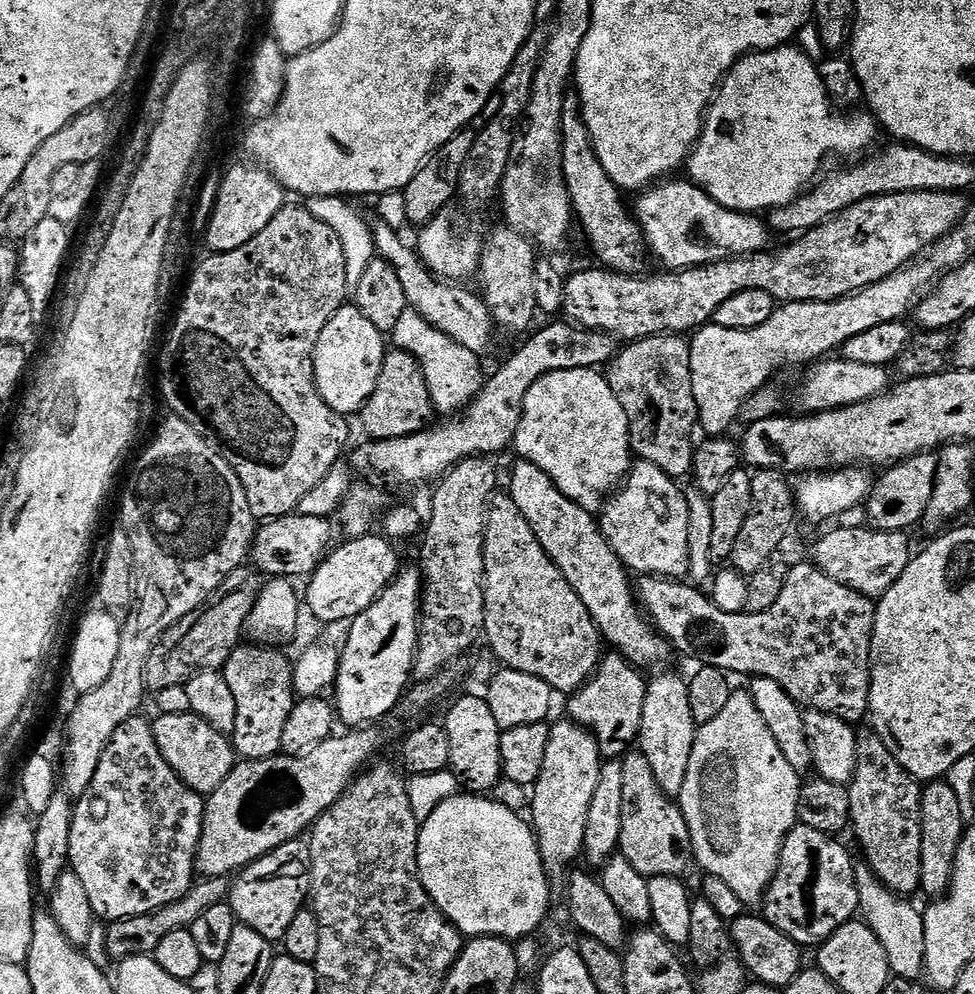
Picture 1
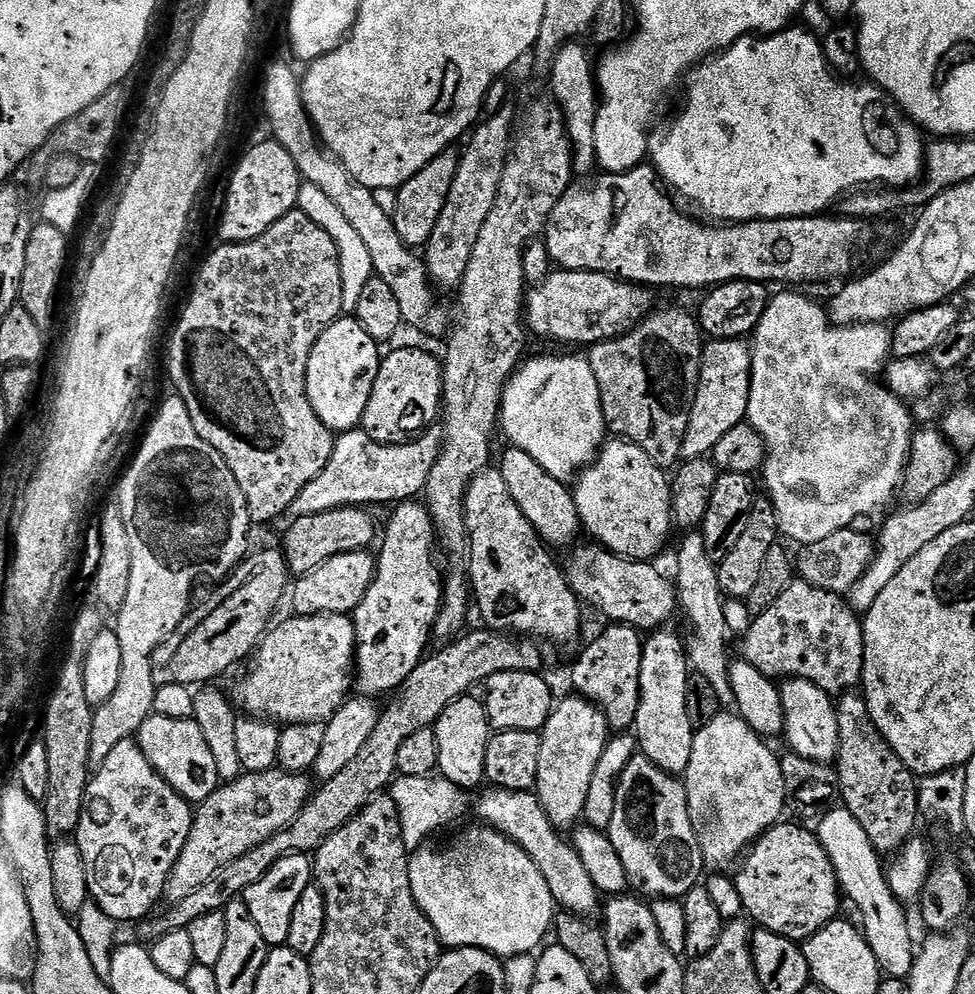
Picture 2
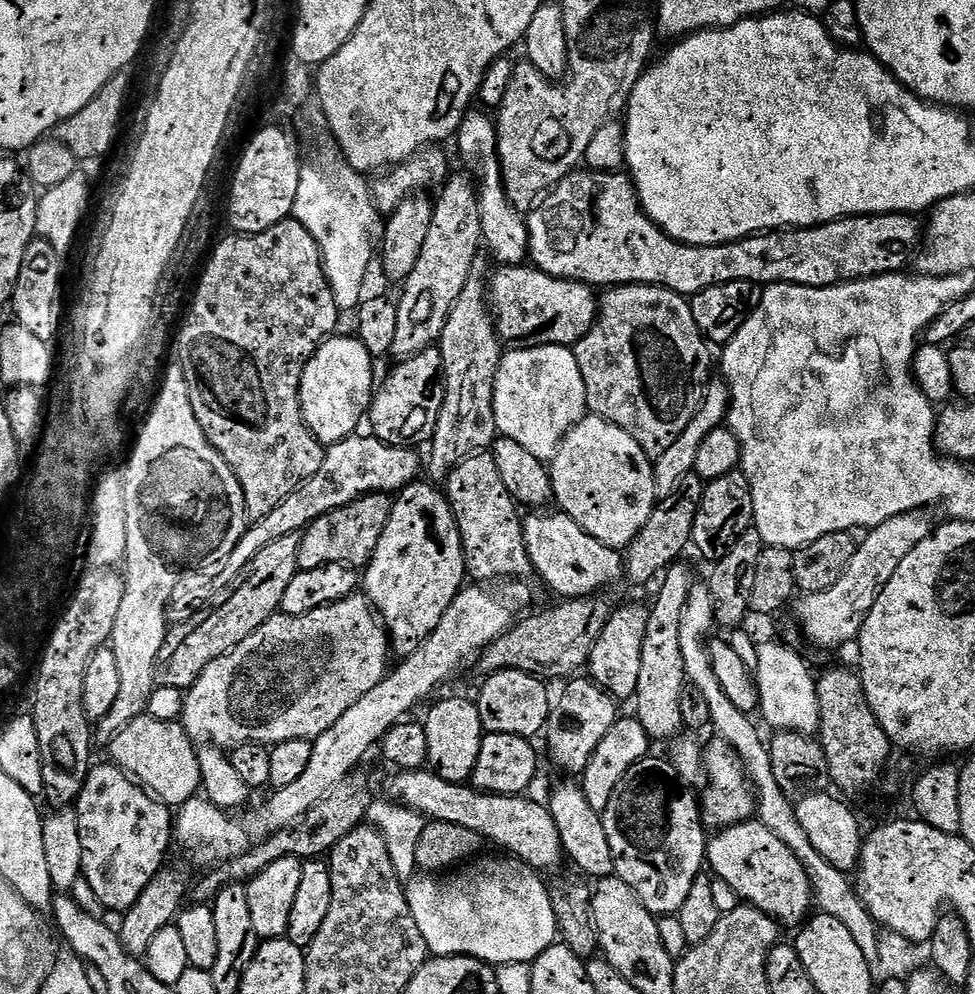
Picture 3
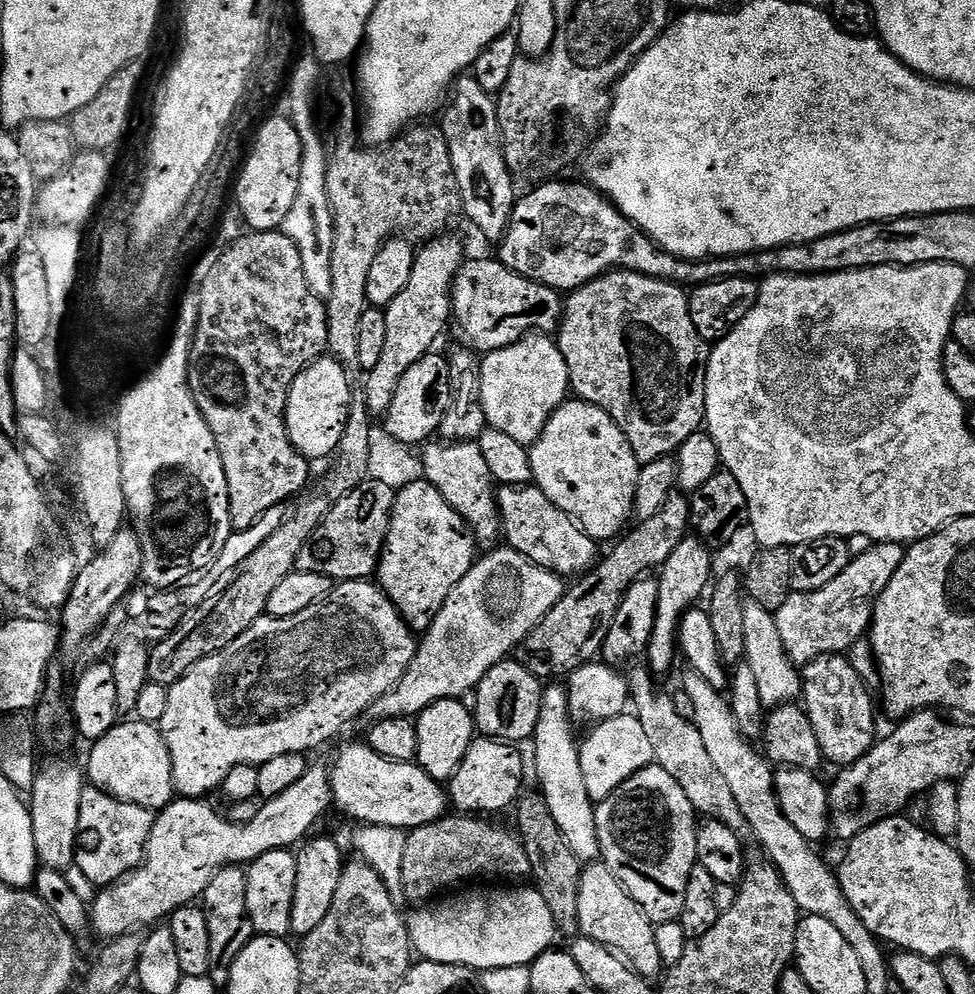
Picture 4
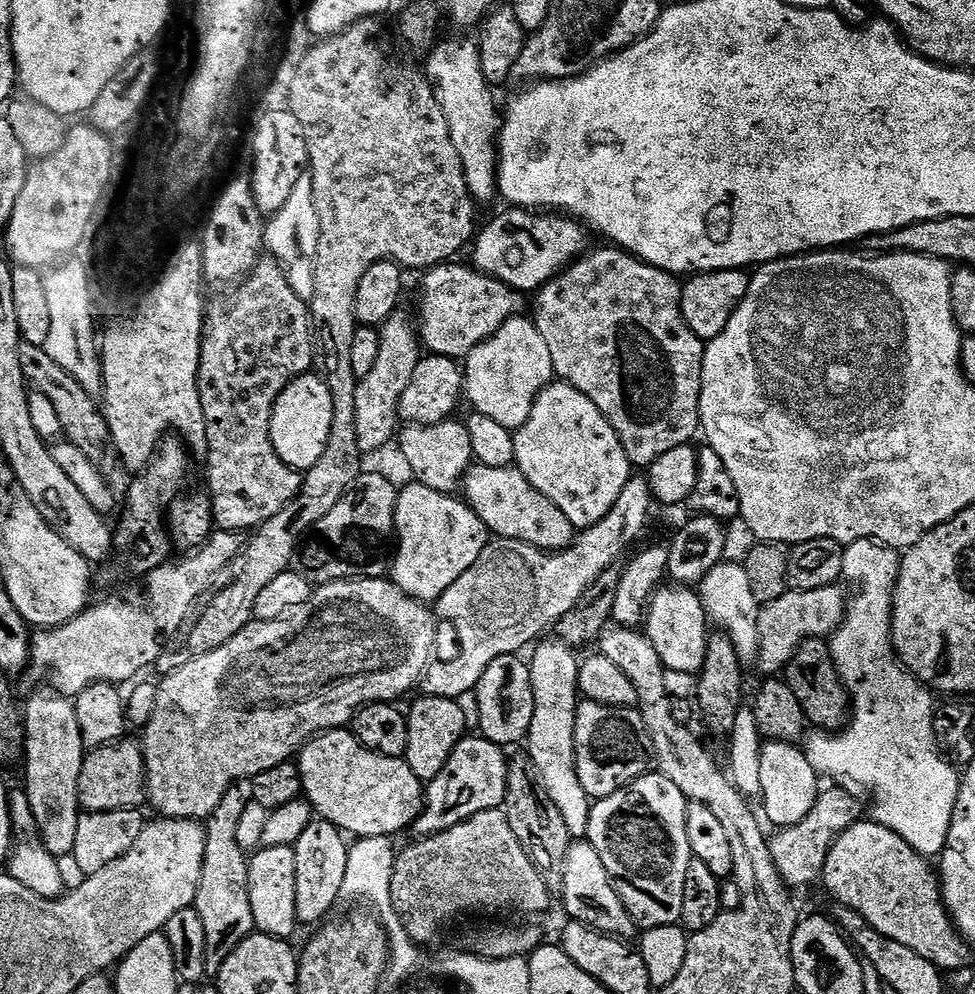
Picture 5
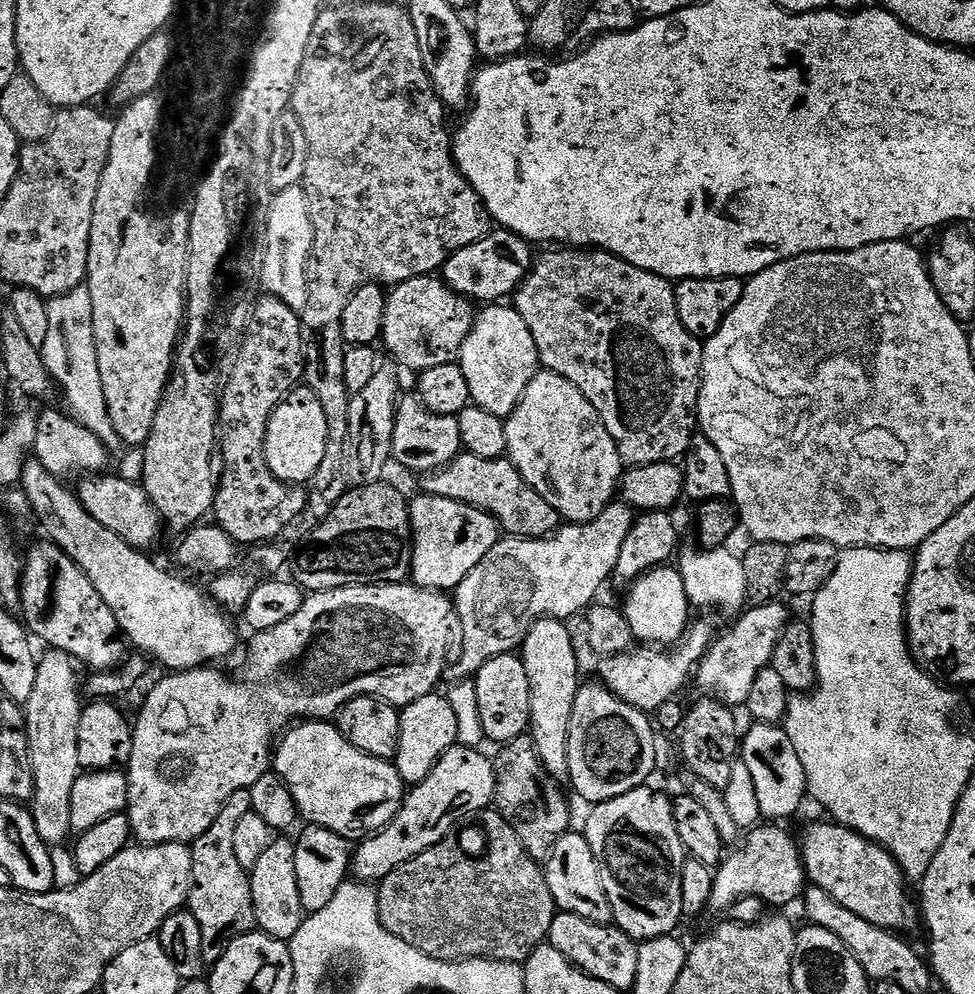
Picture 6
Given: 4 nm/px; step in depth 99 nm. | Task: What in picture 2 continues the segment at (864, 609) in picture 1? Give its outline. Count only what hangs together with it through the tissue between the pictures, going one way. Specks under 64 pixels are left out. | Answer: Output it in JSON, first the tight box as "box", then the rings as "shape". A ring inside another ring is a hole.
{"box":[566,543,864,694],"shape":[[[577,543],[571,549],[566,563],[566,575],[568,585],[576,591],[585,605],[597,608],[604,616],[609,616],[609,621],[617,624],[629,624],[632,628],[644,634],[651,634],[667,625],[672,615],[677,615],[678,601],[676,599],[676,586],[671,579],[668,580],[655,568],[655,563],[643,560],[626,560],[622,556],[616,556],[607,548],[595,543]],[[799,578],[793,579],[792,584],[782,590],[778,602],[753,619],[750,630],[743,632],[741,640],[744,641],[740,644],[739,655],[767,676],[809,680],[829,694],[843,694],[861,687],[864,678],[864,625],[856,609],[841,593],[827,592]]]}

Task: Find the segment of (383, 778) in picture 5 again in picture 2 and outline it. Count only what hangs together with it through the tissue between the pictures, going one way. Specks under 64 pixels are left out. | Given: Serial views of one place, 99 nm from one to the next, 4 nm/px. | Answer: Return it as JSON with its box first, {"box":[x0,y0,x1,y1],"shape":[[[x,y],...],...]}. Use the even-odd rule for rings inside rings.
{"box":[474,787,602,918],"shape":[[[493,787],[492,792],[488,792],[480,801],[475,801],[474,812],[480,815],[479,823],[481,825],[495,828],[506,838],[510,838],[518,846],[522,846],[522,850],[526,850],[526,854],[530,854],[530,862],[534,862],[534,866],[538,866],[538,870],[542,870],[542,878],[546,878],[546,886],[550,886],[550,894],[556,899],[557,905],[565,912],[572,912],[575,916],[592,918],[601,911],[602,893],[594,886],[594,878],[590,878],[590,873],[586,871],[586,865],[582,862],[582,858],[578,854],[578,850],[567,839],[562,837],[561,829],[552,825],[550,818],[546,814],[546,810],[542,810],[542,802],[536,797],[535,791],[530,792],[511,792],[505,788]]]}

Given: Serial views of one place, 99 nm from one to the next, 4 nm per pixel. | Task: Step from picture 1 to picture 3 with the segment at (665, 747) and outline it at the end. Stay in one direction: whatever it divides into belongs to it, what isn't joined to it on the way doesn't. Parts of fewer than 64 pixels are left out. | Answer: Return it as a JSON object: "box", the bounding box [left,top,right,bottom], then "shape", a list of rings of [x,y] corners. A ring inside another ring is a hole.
{"box":[634,562,694,742],"shape":[[[677,562],[667,568],[659,581],[661,584],[656,592],[656,601],[648,608],[646,634],[642,642],[642,671],[638,673],[638,690],[634,697],[634,716],[652,742],[671,742],[685,731],[681,701],[686,677],[682,662],[682,641],[678,637],[682,631],[682,610],[686,610],[686,600],[690,598],[694,577],[691,566],[684,563]]]}

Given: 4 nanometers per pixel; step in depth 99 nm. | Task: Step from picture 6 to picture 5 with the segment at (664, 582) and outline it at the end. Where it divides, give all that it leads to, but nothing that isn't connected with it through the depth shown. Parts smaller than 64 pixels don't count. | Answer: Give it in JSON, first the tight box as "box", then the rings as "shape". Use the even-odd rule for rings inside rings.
{"box":[646,586,710,677],"shape":[[[664,586],[657,591],[648,605],[646,635],[658,650],[669,673],[681,672],[695,677],[706,662],[706,646],[710,635],[710,621],[700,601],[699,591],[688,586]]]}

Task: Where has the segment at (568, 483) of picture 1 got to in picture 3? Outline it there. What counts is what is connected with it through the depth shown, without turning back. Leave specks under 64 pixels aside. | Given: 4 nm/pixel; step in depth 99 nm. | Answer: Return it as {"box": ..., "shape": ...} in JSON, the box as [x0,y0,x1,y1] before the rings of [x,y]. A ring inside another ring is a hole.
{"box":[494,344,589,461],"shape":[[[553,344],[516,346],[508,351],[501,357],[494,382],[496,431],[500,436],[526,446],[526,450],[530,450],[534,458],[551,461],[560,449],[560,443],[566,438],[566,434],[579,420],[589,415],[586,382],[582,378],[582,370],[578,370],[578,358],[571,347],[563,348]]]}

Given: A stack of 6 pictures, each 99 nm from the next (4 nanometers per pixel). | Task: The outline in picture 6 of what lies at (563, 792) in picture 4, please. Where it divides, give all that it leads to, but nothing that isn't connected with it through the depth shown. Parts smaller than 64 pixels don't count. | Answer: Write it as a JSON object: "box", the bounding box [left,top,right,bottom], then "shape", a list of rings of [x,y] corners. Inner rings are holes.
{"box":[522,620,582,782],"shape":[[[537,620],[522,645],[526,678],[530,678],[530,735],[542,766],[557,782],[568,780],[568,727],[574,698],[582,683],[572,632],[563,620]]]}

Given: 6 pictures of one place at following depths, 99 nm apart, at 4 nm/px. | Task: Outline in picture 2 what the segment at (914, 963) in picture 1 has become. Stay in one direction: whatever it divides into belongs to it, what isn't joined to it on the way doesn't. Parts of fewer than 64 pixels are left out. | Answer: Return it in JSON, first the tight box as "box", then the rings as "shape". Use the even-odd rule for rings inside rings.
{"box":[818,806,916,978],"shape":[[[833,806],[819,817],[818,835],[826,854],[830,858],[836,877],[840,880],[840,887],[843,895],[848,896],[856,903],[856,912],[860,915],[858,919],[859,927],[862,929],[866,942],[870,942],[870,950],[874,950],[874,958],[878,958],[880,971],[888,978],[907,978],[912,972],[912,963],[916,961],[914,944],[912,948],[912,932],[908,929],[908,916],[904,913],[905,905],[896,897],[894,890],[890,890],[888,885],[888,873],[886,864],[881,853],[876,851],[874,842],[870,842],[870,837],[866,835],[866,830],[862,830],[862,825],[850,810],[843,806]]]}

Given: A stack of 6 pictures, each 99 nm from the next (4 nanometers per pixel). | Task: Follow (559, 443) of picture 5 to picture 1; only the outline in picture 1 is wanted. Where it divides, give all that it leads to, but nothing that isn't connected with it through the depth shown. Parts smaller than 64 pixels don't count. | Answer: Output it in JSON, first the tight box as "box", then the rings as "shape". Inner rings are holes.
{"box":[598,459,690,578],"shape":[[[637,459],[629,468],[627,476],[624,477],[616,491],[607,497],[606,503],[599,513],[598,523],[606,542],[610,542],[610,546],[618,554],[624,567],[633,573],[661,578],[688,576],[688,567],[690,566],[688,497],[685,489],[680,489],[676,484],[679,483],[662,470],[658,470],[658,466]]]}

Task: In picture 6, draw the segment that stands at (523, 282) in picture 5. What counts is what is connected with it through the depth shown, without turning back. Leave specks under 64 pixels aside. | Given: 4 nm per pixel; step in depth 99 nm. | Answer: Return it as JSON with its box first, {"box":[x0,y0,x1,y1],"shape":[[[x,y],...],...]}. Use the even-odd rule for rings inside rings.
{"box":[442,230,534,302],"shape":[[[493,230],[489,232],[486,238],[458,250],[444,264],[442,269],[442,278],[450,285],[452,289],[460,296],[466,296],[473,302],[479,300],[488,300],[484,302],[500,302],[503,296],[511,297],[516,289],[523,284],[528,276],[528,271],[532,269],[534,263],[534,248],[527,240],[523,240],[518,234],[507,230]]]}

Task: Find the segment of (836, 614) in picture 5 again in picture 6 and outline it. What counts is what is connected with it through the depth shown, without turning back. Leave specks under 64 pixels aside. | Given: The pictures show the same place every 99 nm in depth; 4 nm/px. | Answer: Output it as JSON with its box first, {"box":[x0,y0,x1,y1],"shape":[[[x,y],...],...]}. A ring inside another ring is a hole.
{"box":[694,602,790,706],"shape":[[[773,602],[770,604],[757,604],[749,607],[747,610],[739,613],[735,619],[736,625],[729,632],[721,631],[713,642],[704,659],[700,661],[695,673],[694,684],[701,688],[701,693],[711,694],[715,699],[720,700],[723,704],[729,706],[747,705],[750,690],[754,690],[754,678],[758,678],[758,674],[762,669],[769,667],[772,662],[772,655],[778,646],[778,640],[782,638],[784,627],[790,623],[790,615],[788,616],[788,608],[781,602]]]}

